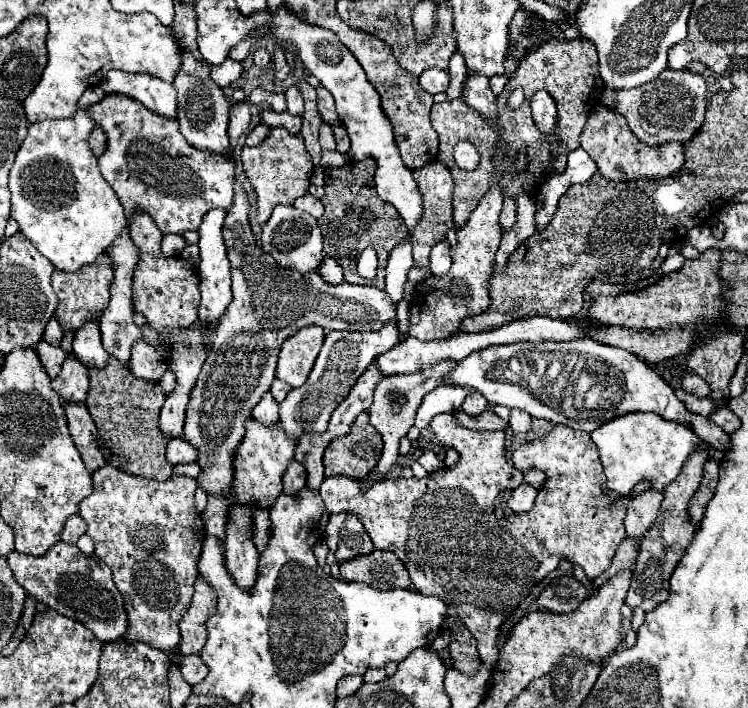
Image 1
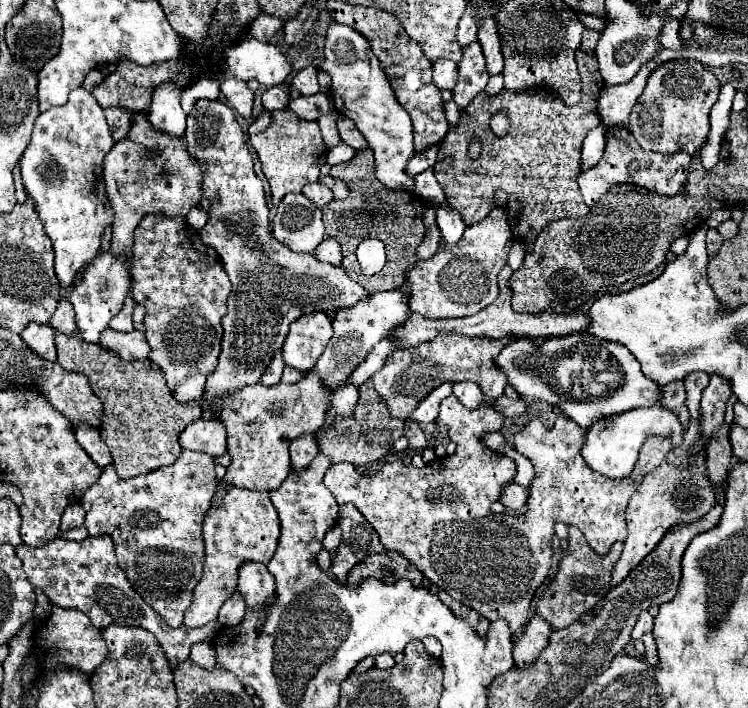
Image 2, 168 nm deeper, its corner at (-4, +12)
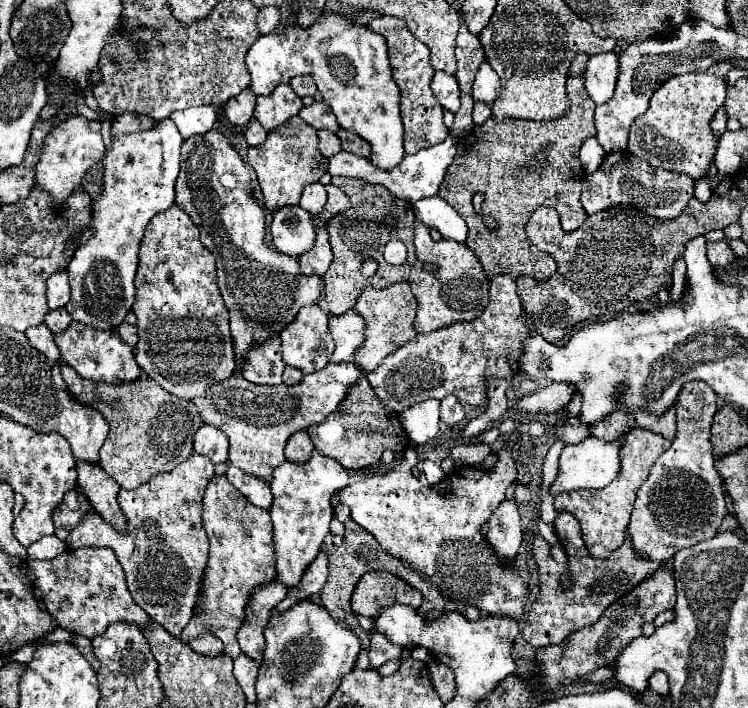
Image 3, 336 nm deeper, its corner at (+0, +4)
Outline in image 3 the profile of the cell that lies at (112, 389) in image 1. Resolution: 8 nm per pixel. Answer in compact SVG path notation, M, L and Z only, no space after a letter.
M66 364L62 366L62 376L76 400L96 408L108 420L110 432L100 448L100 466L122 488L134 490L156 474L174 470L194 452L194 434L202 426L196 406L188 400L172 396L170 392L164 392L164 388L160 388L152 378L142 376L124 384L100 384L76 376L76 372L72 372L72 368Z

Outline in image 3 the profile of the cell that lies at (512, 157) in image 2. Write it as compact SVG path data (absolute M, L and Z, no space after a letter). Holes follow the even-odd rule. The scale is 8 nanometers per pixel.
M570 76L566 80L566 98L570 102L570 110L558 122L524 122L524 120L514 120L514 118L496 122L488 118L482 126L474 126L474 130L466 138L458 140L458 156L448 168L438 196L444 198L468 224L466 246L478 256L488 278L498 276L498 274L508 274L512 280L516 280L518 276L532 276L536 280L548 280L556 272L554 258L548 256L546 252L540 252L528 240L524 232L530 212L536 210L538 206L554 208L562 220L564 232L574 232L588 218L588 214L584 212L580 204L580 182L582 182L584 170L578 158L578 150L586 138L596 134L594 120L592 120L596 104L588 100L588 94L584 90L584 76ZM476 192L484 194L484 204L480 206L478 212L472 206L472 198ZM484 216L492 216L498 222L498 228L488 230L484 226Z

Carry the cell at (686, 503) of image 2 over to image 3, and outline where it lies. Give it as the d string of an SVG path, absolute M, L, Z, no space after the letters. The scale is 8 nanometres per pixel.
M686 382L676 400L676 436L670 448L654 462L648 480L640 486L630 518L630 534L640 556L650 560L672 560L682 550L710 540L728 516L726 494L714 464L710 426L718 410L716 392L704 382Z

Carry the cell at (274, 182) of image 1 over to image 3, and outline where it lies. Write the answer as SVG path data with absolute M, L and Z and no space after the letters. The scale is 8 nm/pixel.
M292 116L280 128L268 132L268 138L260 146L248 148L248 164L254 168L258 186L264 196L264 206L270 212L276 212L282 206L298 204L304 186L318 182L322 174L328 172L328 160L318 150L318 136L316 130L306 124L300 116Z

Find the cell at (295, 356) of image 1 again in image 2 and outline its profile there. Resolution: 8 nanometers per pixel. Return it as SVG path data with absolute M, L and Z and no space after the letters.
M326 312L300 316L290 324L290 332L282 346L282 358L288 366L308 372L324 352L332 338L332 320Z

